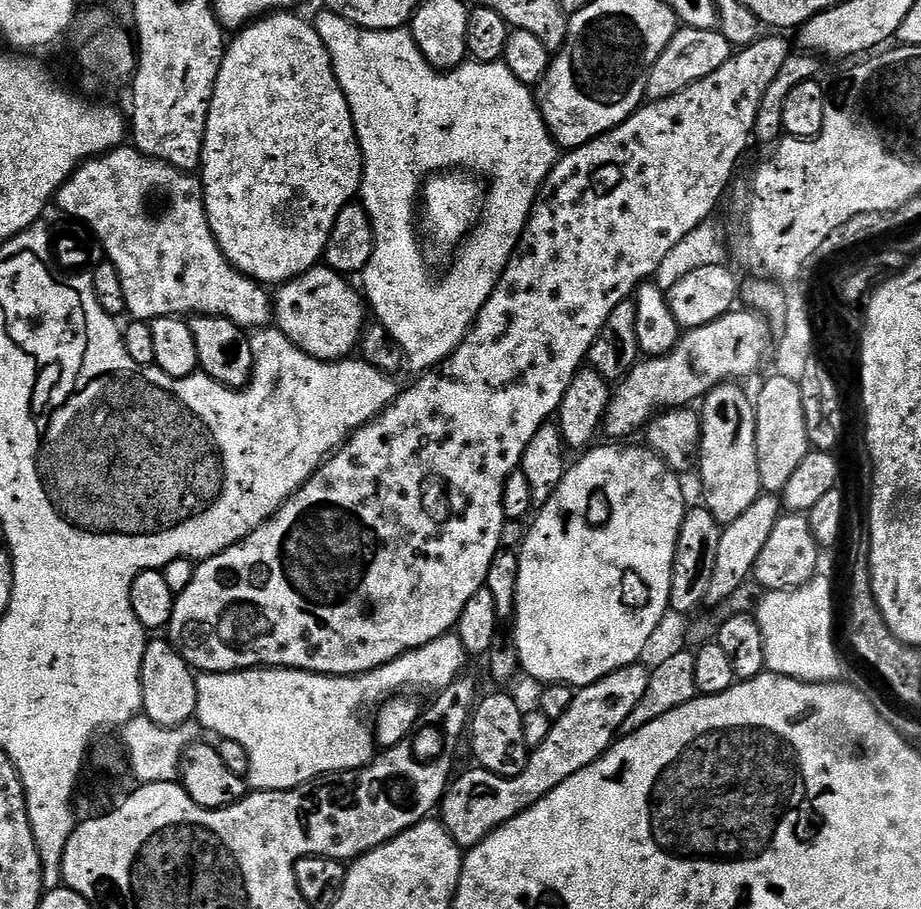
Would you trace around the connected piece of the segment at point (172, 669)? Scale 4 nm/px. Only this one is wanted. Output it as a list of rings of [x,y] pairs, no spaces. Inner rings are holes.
[[[167,638],[149,639],[142,654],[140,671],[140,703],[143,715],[160,727],[178,728],[187,725],[196,715],[196,676],[194,669],[182,658]]]

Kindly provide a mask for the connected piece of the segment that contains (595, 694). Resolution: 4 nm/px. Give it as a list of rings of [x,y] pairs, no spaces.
[[[637,662],[614,670],[606,674],[606,678],[598,678],[598,682],[579,689],[573,695],[566,714],[552,721],[546,742],[531,749],[528,765],[522,774],[496,776],[485,768],[472,766],[469,772],[462,773],[460,777],[457,775],[449,783],[438,805],[438,819],[457,846],[462,850],[475,848],[496,828],[501,828],[527,808],[534,807],[539,800],[546,798],[546,794],[550,794],[550,790],[562,786],[566,778],[578,774],[578,770],[590,766],[603,756],[617,739],[622,722],[626,722],[630,710],[642,702],[649,675],[649,669]]]

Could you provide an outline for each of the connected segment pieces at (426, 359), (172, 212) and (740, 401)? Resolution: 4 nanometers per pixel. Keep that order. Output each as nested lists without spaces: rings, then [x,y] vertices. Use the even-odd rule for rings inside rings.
[[[320,10],[316,20],[314,19],[314,27],[332,59],[332,69],[350,106],[356,140],[360,144],[360,157],[364,159],[358,200],[364,205],[364,213],[372,224],[372,253],[370,262],[366,262],[362,273],[362,296],[371,315],[372,312],[376,315],[373,317],[400,347],[401,353],[406,357],[407,367],[409,364],[416,374],[423,374],[441,364],[461,344],[464,335],[472,329],[472,323],[478,318],[482,306],[486,306],[494,286],[502,278],[512,253],[520,242],[520,235],[528,225],[528,215],[536,205],[536,196],[544,184],[544,179],[556,165],[558,145],[548,133],[533,89],[518,82],[518,78],[514,78],[514,74],[510,74],[508,67],[502,62],[465,62],[451,70],[437,70],[430,66],[430,62],[426,62],[414,42],[411,31],[404,28],[376,32],[372,28],[360,28],[351,24],[346,18],[327,10]]]
[[[121,146],[113,148],[112,151],[104,153],[103,156],[96,156],[77,168],[76,173],[69,177],[66,183],[61,186],[54,197],[55,207],[60,207],[65,212],[65,217],[79,222],[83,227],[89,229],[93,236],[100,241],[104,248],[107,263],[114,265],[122,278],[122,294],[126,296],[126,312],[132,320],[151,322],[163,316],[179,316],[188,318],[191,316],[221,316],[230,322],[234,322],[245,330],[259,330],[269,327],[274,320],[274,300],[269,289],[265,285],[257,284],[248,276],[242,275],[232,263],[222,254],[210,226],[208,215],[204,209],[204,189],[197,177],[190,172],[180,172],[164,164],[161,160],[150,160],[143,156],[135,146]]]
[[[725,382],[714,386],[704,396],[698,408],[700,418],[700,451],[698,453],[698,468],[700,464],[700,488],[704,491],[703,507],[714,514],[721,526],[734,522],[762,494],[758,478],[756,454],[756,410],[750,396],[740,389],[736,382]]]

